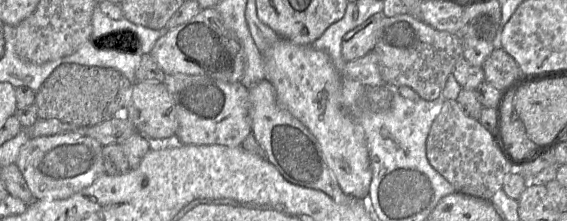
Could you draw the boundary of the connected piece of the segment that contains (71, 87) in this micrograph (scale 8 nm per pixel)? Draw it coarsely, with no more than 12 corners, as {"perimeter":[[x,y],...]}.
{"perimeter":[[63,64],[36,92],[38,120],[89,128],[122,115],[132,83]]}

